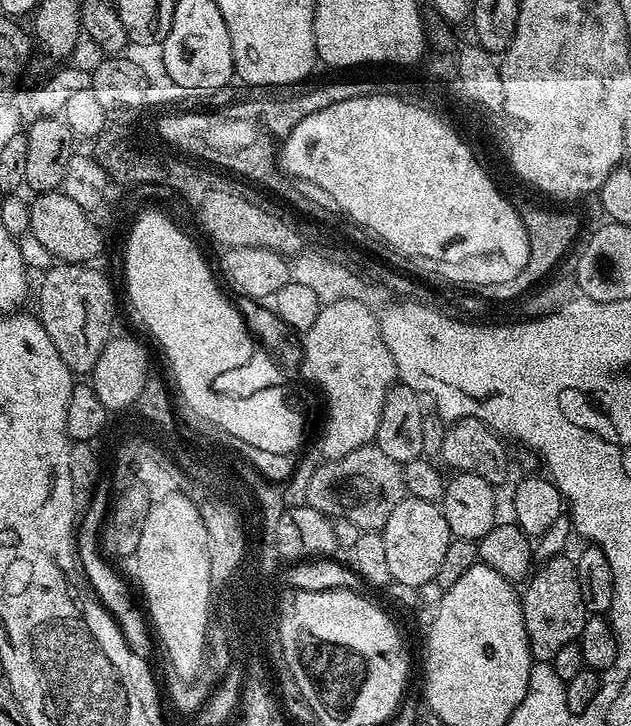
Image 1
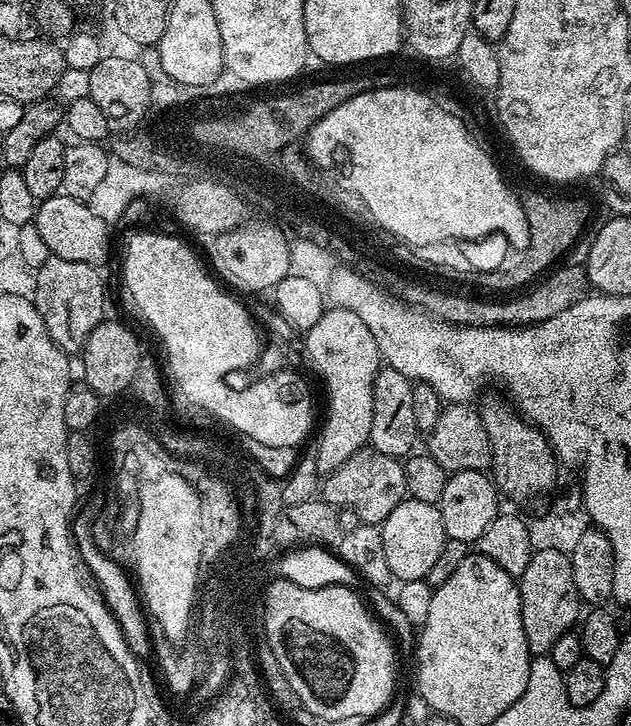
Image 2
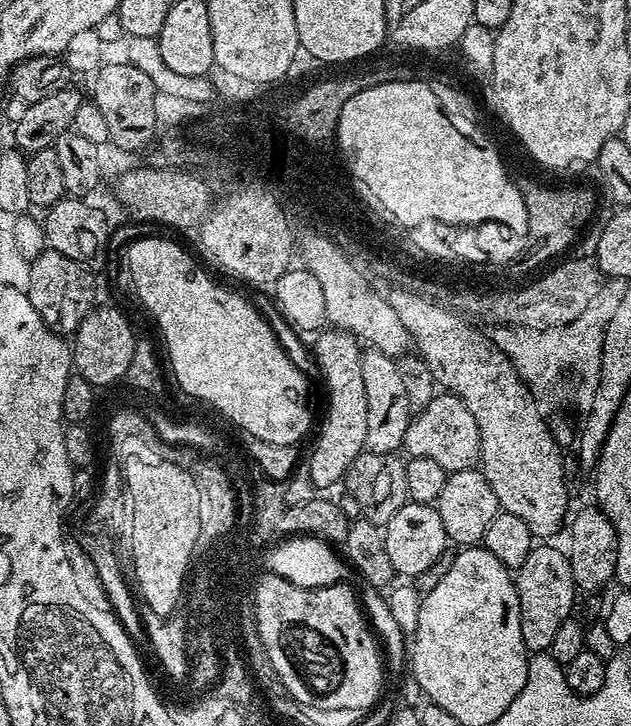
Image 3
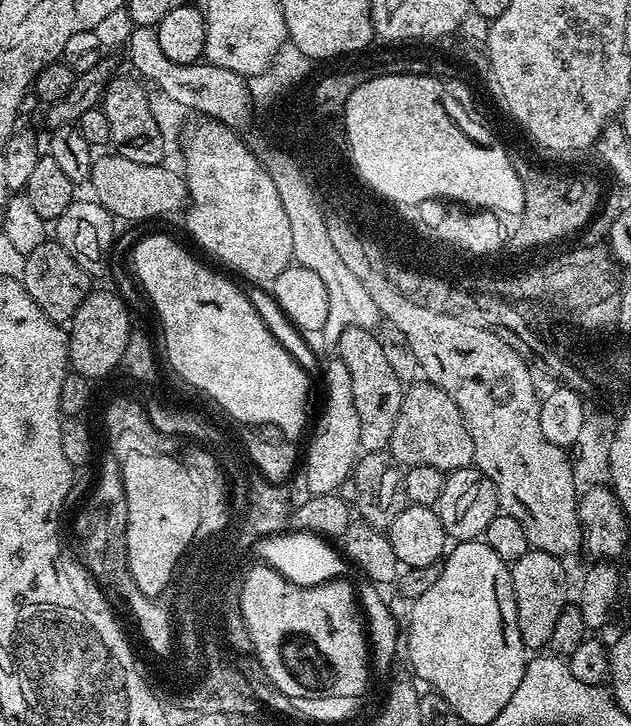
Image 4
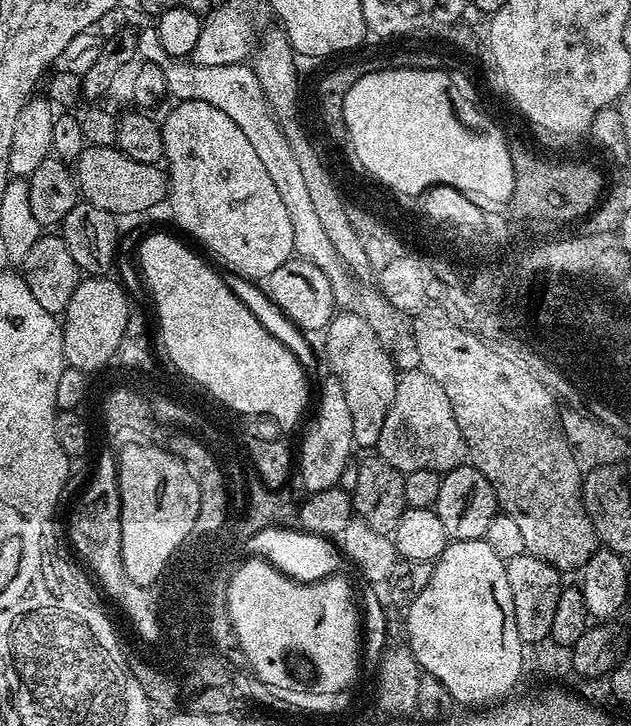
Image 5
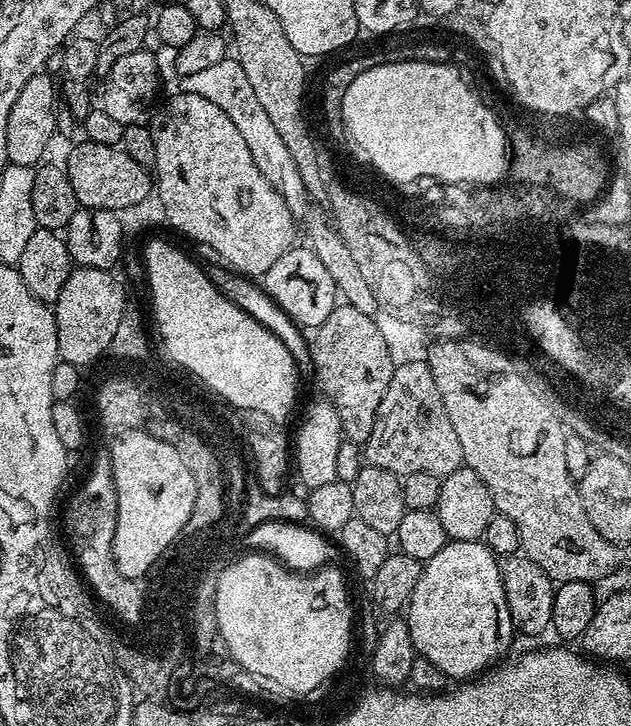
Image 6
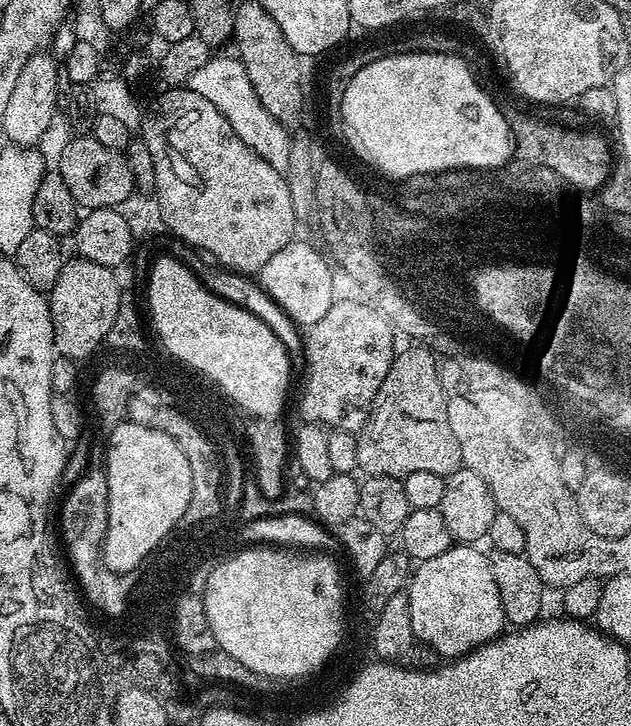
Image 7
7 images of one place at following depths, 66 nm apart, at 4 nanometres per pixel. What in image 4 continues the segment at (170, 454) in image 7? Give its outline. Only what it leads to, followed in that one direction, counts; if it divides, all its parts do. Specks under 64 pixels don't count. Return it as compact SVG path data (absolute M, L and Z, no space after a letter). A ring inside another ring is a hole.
M175 455L128 460L126 508L131 511L131 521L126 550L128 569L136 584L146 590L159 590L173 583L182 553L197 539L199 506L198 486Z

